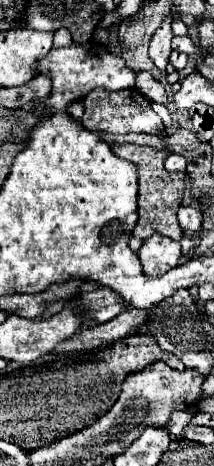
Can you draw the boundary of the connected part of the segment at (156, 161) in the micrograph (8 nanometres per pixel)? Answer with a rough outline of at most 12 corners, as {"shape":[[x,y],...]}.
{"shape":[[124,143],[114,153],[138,165],[136,239],[180,241],[176,211],[184,173],[168,149]]}

